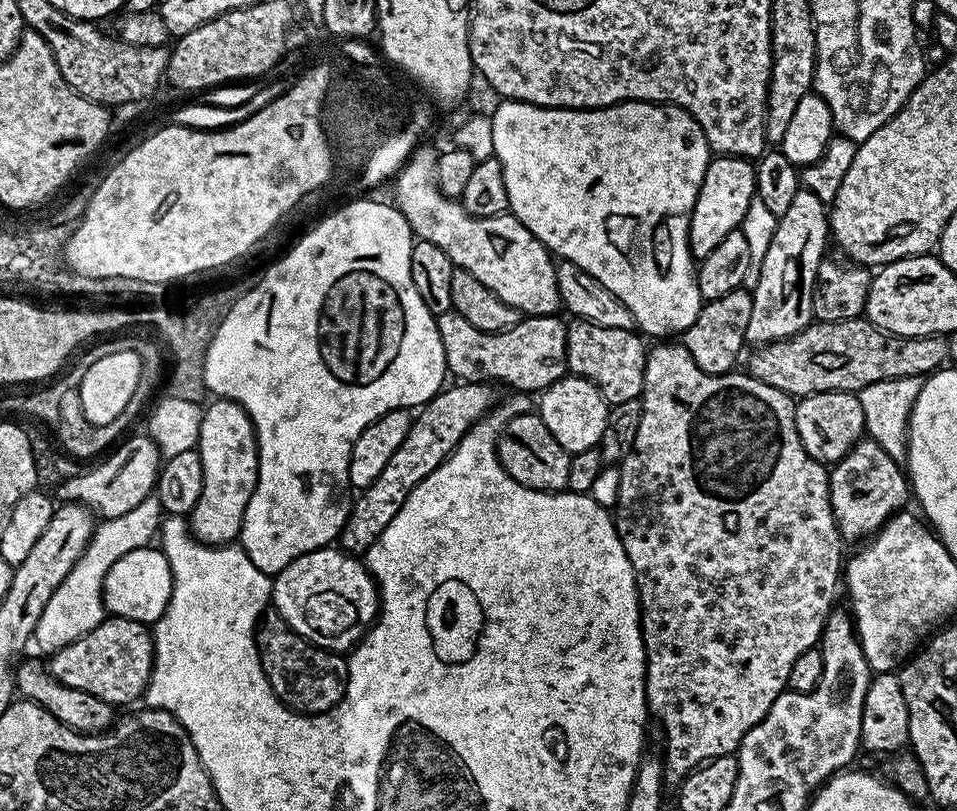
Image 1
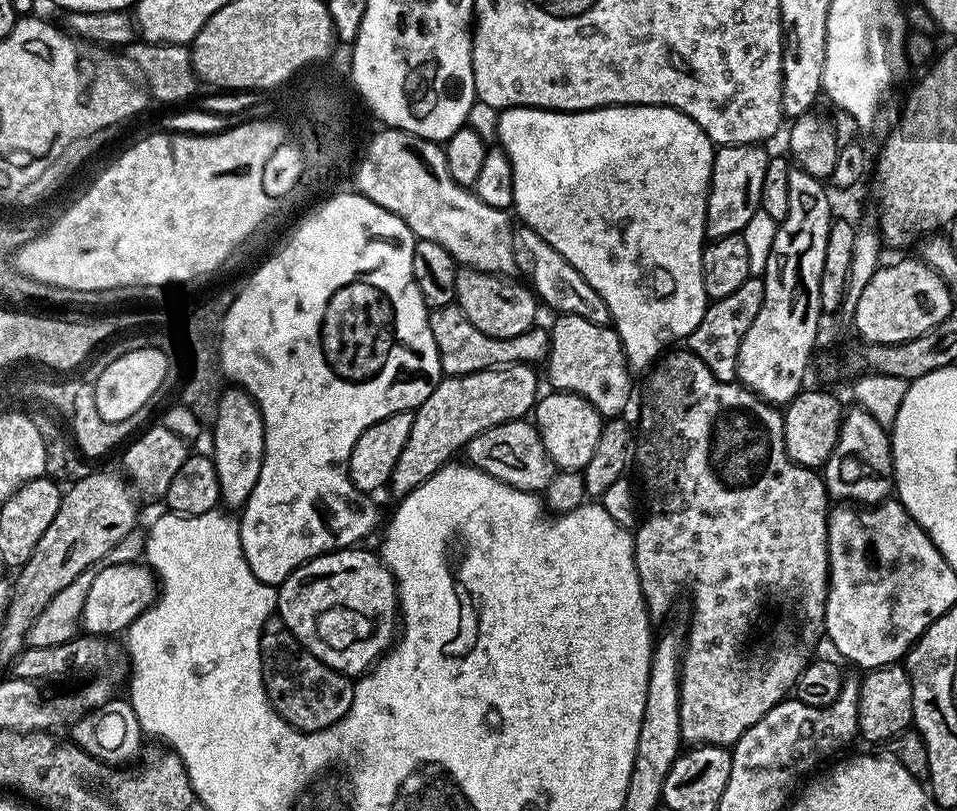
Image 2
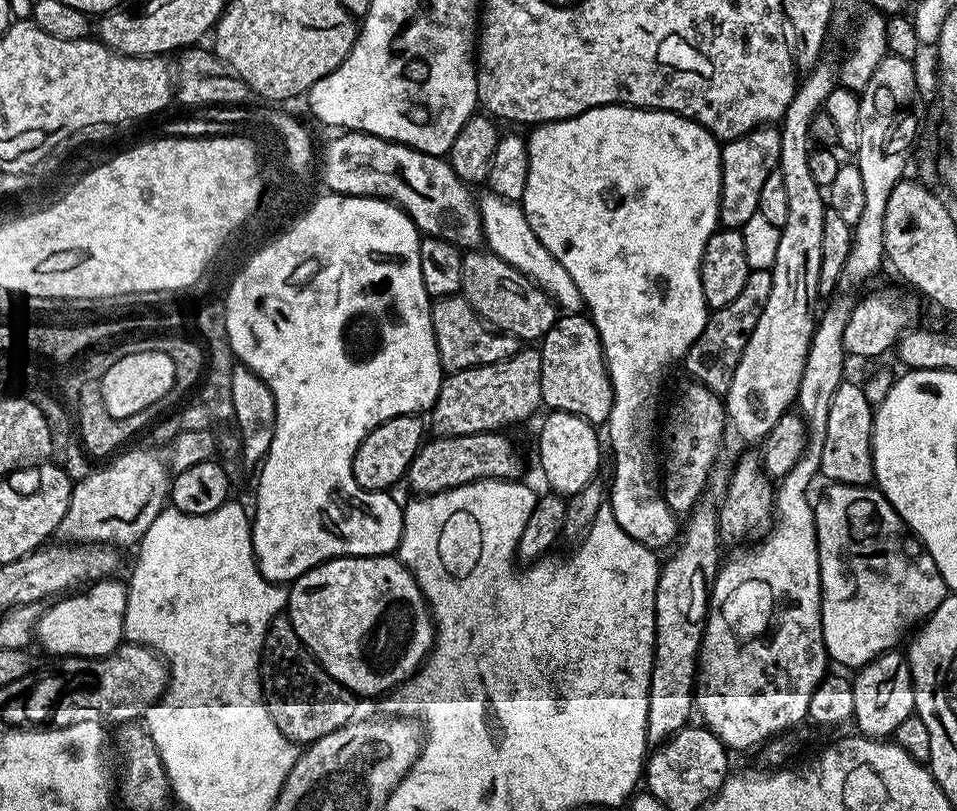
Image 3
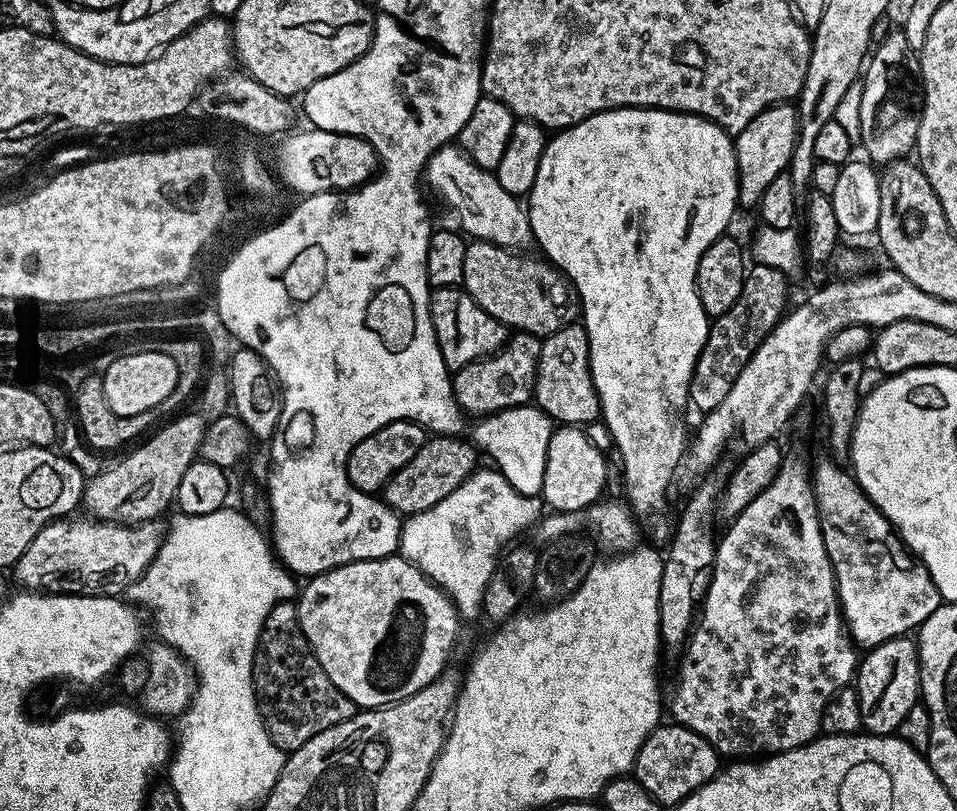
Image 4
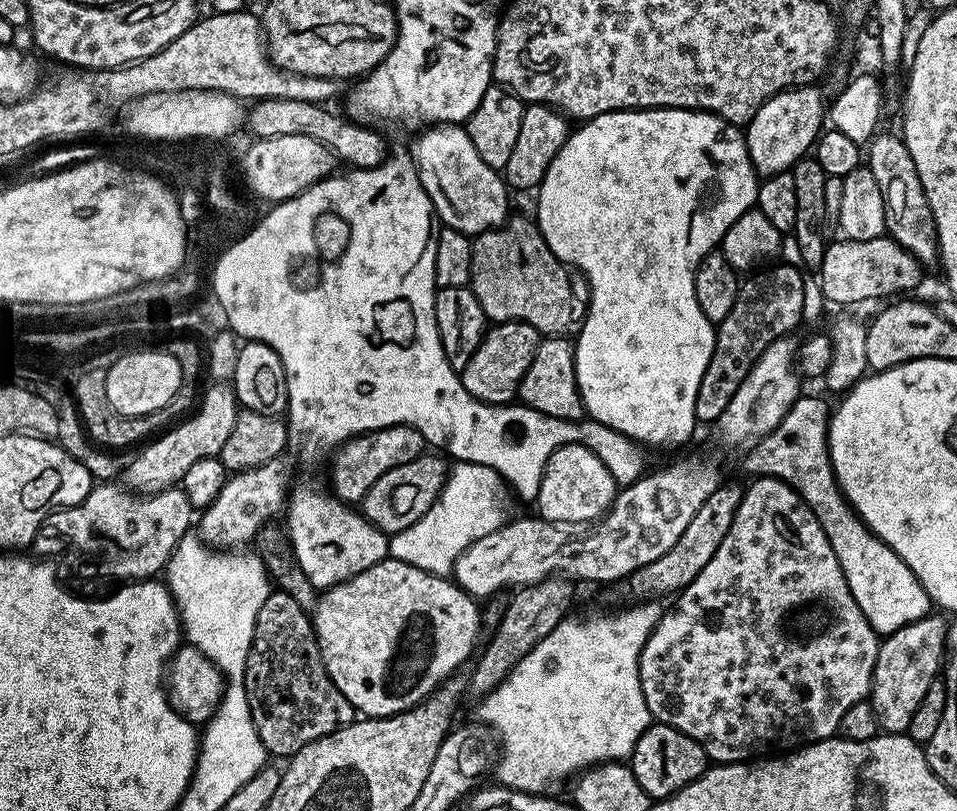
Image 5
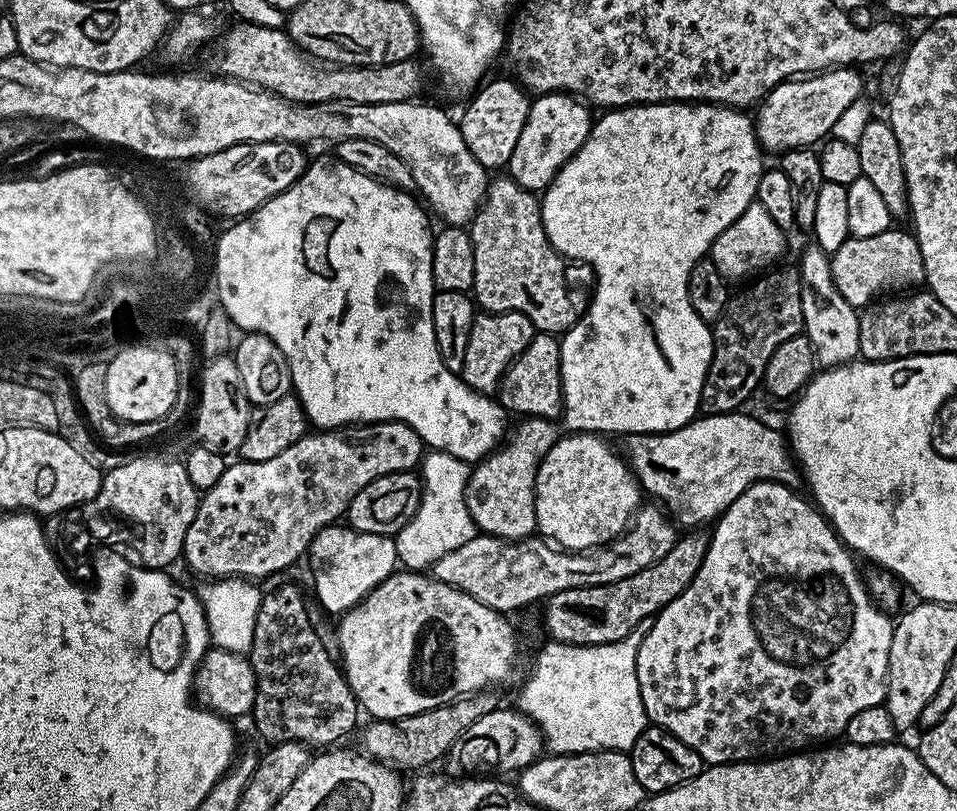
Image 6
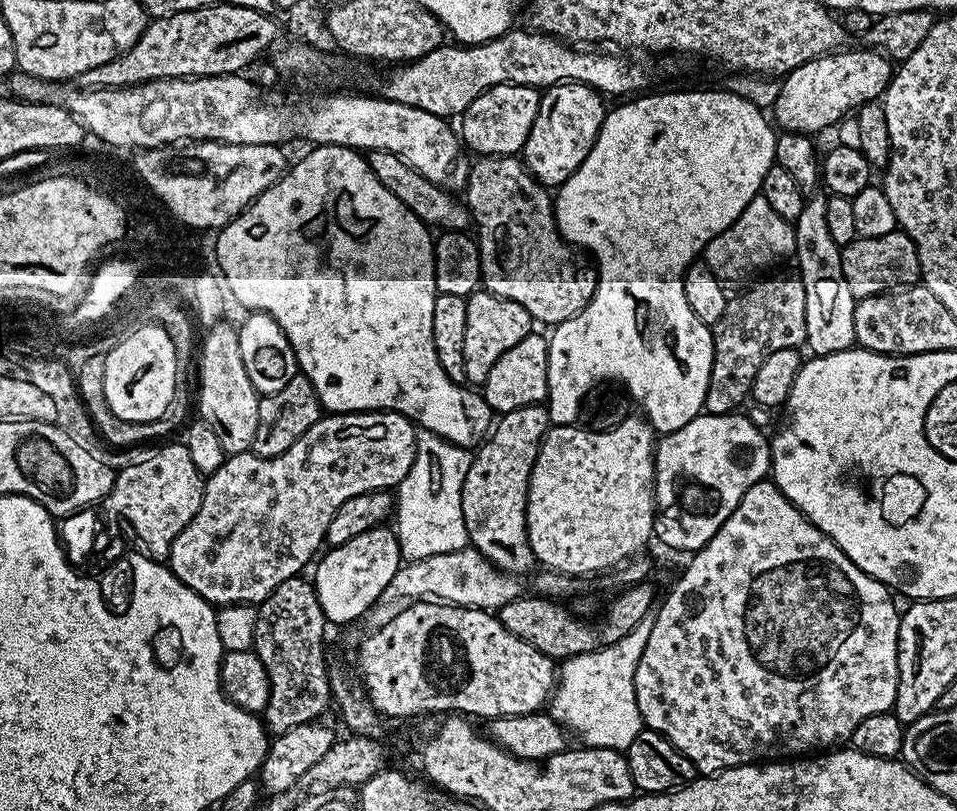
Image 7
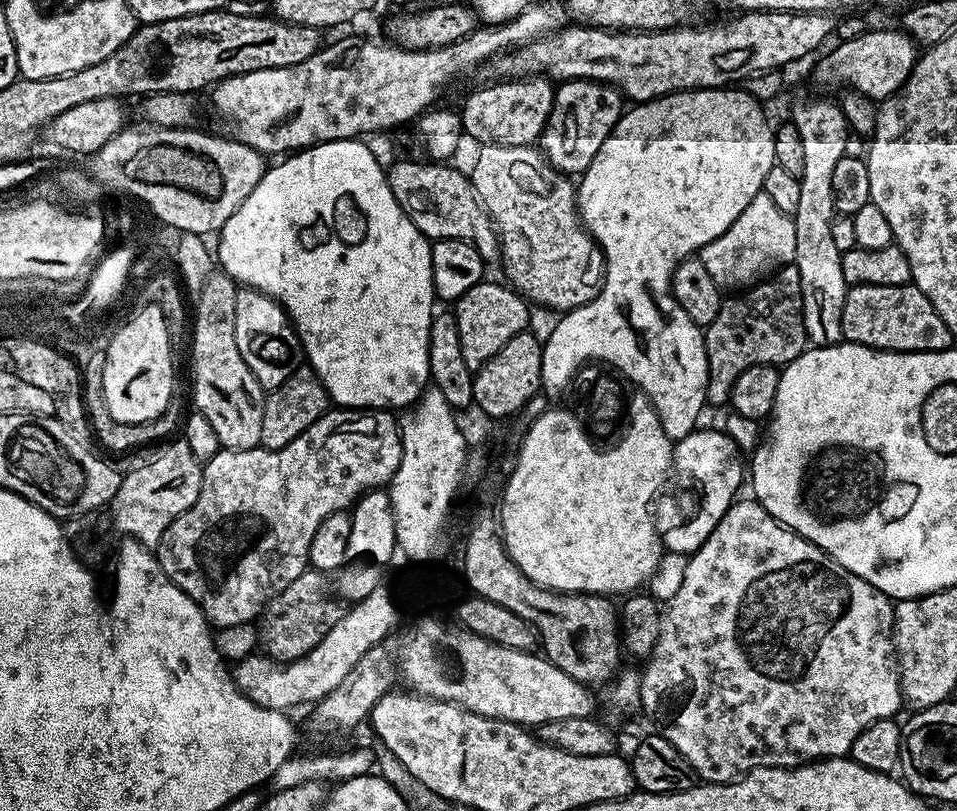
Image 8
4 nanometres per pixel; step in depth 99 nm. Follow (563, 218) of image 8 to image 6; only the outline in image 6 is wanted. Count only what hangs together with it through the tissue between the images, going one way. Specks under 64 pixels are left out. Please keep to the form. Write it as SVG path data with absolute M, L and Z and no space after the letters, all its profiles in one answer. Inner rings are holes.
M507 174L491 181L470 225L474 246L474 300L485 312L521 312L537 332L563 334L578 319L564 277L565 257L548 240L540 200Z

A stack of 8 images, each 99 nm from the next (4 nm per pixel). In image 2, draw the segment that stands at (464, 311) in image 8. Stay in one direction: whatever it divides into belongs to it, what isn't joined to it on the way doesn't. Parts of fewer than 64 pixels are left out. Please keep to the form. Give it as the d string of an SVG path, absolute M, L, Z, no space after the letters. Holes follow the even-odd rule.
M503 364L474 374L444 376L426 398L414 409L414 426L410 438L402 446L402 454L394 466L390 488L403 498L426 482L439 468L453 459L456 451L467 449L470 441L490 426L525 419L535 409L541 395L537 369L530 364Z

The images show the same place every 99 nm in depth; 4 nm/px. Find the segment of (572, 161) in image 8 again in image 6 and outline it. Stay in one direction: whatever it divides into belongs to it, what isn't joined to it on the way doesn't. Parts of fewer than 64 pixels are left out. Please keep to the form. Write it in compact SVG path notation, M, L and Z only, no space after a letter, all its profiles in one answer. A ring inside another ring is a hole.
M549 92L537 95L528 105L526 126L522 126L514 154L510 154L507 175L528 192L543 193L552 185L558 170L562 170L562 166L580 149L582 142L586 142L594 123L594 116L588 111L589 105L571 94Z

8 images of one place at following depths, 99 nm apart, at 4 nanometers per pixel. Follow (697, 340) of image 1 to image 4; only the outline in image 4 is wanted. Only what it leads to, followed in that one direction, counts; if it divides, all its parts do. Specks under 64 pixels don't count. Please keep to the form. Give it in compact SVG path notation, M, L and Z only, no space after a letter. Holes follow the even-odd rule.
M753 263L745 271L738 302L734 302L726 314L715 317L708 325L708 337L690 378L688 398L693 409L696 407L700 414L707 414L722 406L726 394L730 394L730 386L734 386L746 362L750 362L754 350L758 350L761 342L772 333L772 327L785 315L789 307L788 284L789 277L782 270L774 270L774 266Z

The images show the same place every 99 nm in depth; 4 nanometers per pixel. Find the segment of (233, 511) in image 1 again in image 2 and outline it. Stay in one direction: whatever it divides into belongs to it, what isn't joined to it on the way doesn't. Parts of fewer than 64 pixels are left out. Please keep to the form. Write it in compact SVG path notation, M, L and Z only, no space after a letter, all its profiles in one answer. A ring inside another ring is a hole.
M239 386L225 387L218 404L218 414L211 428L212 449L210 449L210 455L218 470L221 501L225 505L228 503L229 509L243 509L258 482L258 474L262 470L264 419L260 413L260 407L256 405L254 397L244 388Z

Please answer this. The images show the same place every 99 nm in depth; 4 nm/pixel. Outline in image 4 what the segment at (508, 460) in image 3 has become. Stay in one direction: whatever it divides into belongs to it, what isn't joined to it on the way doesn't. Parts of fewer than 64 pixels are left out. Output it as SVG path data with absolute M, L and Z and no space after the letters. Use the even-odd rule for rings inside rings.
M443 434L425 439L422 450L418 450L418 454L414 454L414 458L410 458L410 462L406 462L406 466L402 466L402 470L394 473L384 485L382 489L384 503L391 506L401 517L407 518L438 506L442 498L454 494L454 490L458 490L458 486L462 486L462 482L478 468L477 449L467 439L465 440L460 436Z

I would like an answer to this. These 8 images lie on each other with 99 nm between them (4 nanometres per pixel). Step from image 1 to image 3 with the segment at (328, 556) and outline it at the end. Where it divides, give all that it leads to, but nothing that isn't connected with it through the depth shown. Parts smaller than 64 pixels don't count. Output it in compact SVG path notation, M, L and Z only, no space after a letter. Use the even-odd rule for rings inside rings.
M395 555L386 556L343 556L327 560L314 566L306 574L291 581L286 605L288 621L304 643L305 648L316 657L342 686L346 686L357 697L380 696L416 675L420 665L432 651L434 621L428 604L416 579L408 567Z

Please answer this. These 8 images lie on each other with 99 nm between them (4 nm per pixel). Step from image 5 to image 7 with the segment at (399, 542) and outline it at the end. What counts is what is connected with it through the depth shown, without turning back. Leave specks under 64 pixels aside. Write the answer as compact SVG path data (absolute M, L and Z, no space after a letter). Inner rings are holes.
M421 431L417 435L414 466L410 466L410 474L394 492L394 531L400 542L400 555L405 561L421 560L430 558L430 554L446 554L469 547L466 522L462 518L462 482L466 478L466 470L470 470L472 457L469 449L459 448L433 432Z

